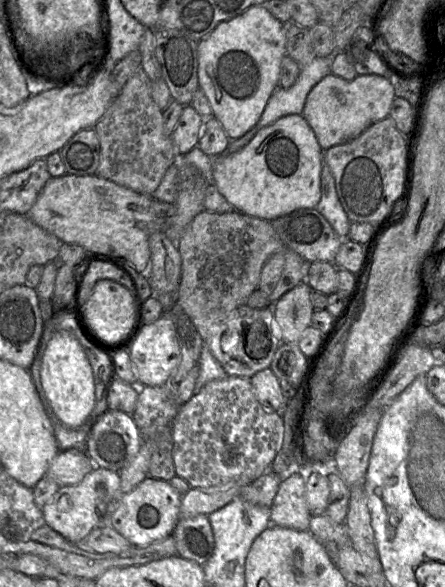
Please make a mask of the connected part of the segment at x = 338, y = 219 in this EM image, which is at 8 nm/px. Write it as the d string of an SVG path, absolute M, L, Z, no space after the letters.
M324 158L321 169L321 199L315 209L326 218L342 239L348 239L351 221L341 205L335 179Z

